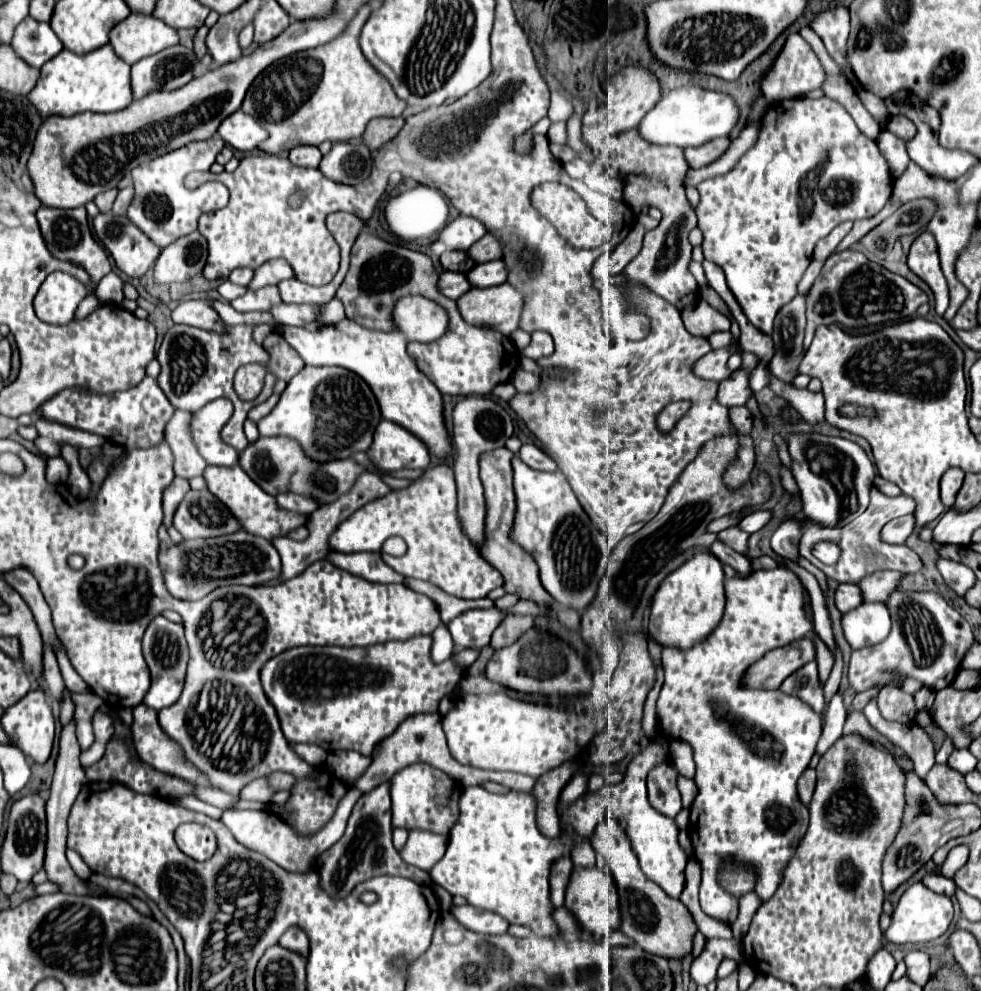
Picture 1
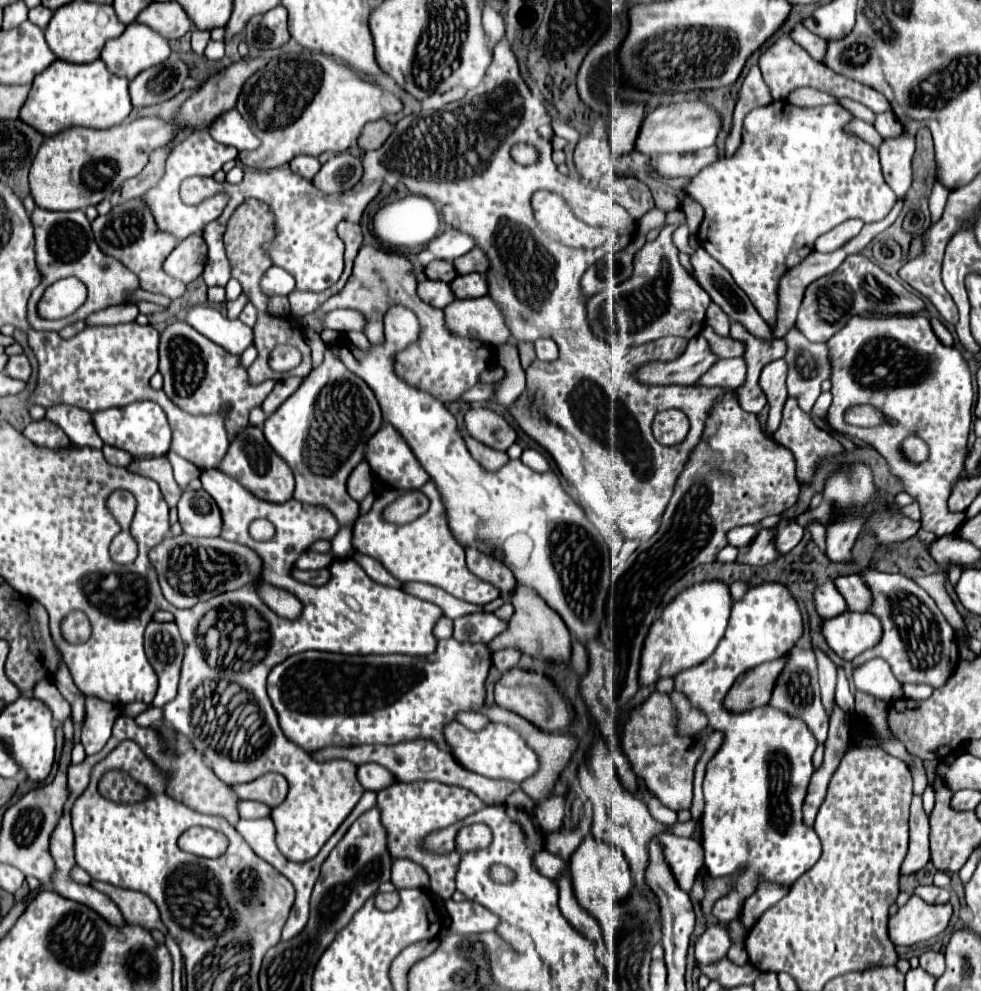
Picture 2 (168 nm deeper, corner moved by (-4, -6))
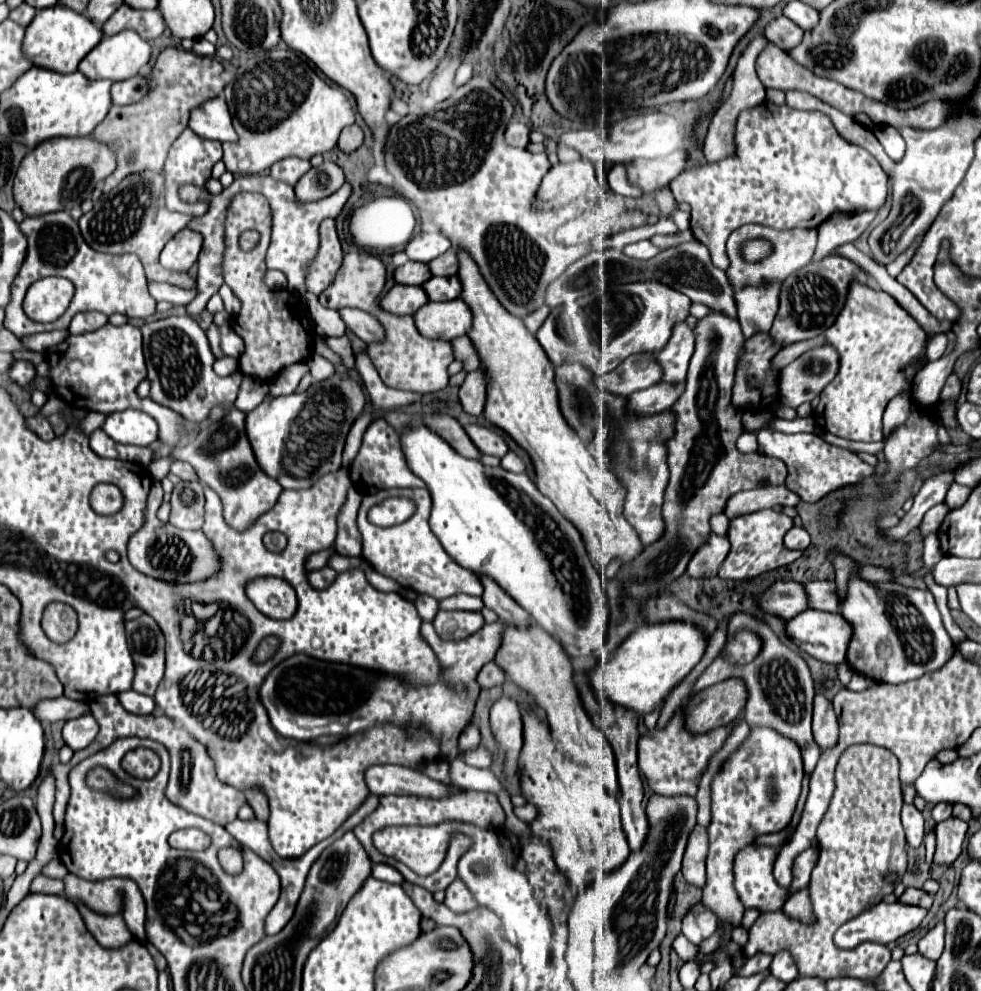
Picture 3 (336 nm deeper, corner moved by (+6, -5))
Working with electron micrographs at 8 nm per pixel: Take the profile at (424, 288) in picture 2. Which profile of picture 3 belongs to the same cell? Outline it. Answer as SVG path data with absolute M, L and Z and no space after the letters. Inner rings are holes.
M394 285L382 299L380 307L394 315L414 315L416 309L428 303L422 287L408 287L408 285Z

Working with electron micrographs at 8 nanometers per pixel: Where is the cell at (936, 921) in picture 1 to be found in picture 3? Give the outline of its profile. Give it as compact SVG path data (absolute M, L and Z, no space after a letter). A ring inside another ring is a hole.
M880 901L880 903L872 905L870 909L862 911L860 915L856 915L852 921L844 923L844 925L836 931L836 935L834 935L834 945L840 947L840 949L852 949L852 947L856 947L856 945L860 945L860 943L866 943L866 941L888 945L888 943L896 941L898 937L906 935L908 931L916 929L916 927L922 923L922 919L926 917L926 913L928 913L928 911L922 909L922 907L900 905L898 901L896 901L896 903L884 903L884 901Z

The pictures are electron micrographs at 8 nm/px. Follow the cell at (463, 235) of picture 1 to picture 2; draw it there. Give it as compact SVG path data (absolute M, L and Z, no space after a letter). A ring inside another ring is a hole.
M446 230L434 242L430 242L426 248L440 260L456 260L462 254L468 254L476 246L476 240L470 234L464 234L460 230Z

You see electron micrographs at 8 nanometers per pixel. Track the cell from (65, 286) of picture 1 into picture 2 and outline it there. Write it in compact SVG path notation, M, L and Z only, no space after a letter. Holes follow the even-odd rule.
M36 208L32 212L32 224L34 224L34 232L36 232L36 262L38 268L42 270L42 286L38 286L28 302L28 322L34 330L62 330L66 324L72 324L80 318L86 318L92 312L98 312L102 308L114 306L114 304L122 304L124 292L138 288L138 278L134 274L130 274L130 270L126 270L126 266L122 264L106 264L108 256L98 248L98 244L92 238L92 228L90 228L90 220L86 218L84 212L74 210L74 212L50 212L50 210L42 210ZM66 276L76 276L78 280L82 280L88 288L88 298L86 302L70 316L66 318L58 318L58 320L46 320L38 314L38 302L44 294L44 290L48 286L52 286L56 280L66 278Z

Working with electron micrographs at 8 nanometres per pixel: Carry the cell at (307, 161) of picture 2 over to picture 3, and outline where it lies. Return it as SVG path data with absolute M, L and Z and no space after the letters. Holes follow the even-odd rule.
M292 157L292 159L282 159L282 161L274 163L274 165L270 167L270 175L272 175L276 181L284 181L284 183L288 183L288 185L296 185L298 179L300 179L310 167L312 167L310 161Z

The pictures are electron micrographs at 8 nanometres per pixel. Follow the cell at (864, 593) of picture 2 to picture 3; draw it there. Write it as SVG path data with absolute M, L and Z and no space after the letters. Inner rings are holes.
M806 581L804 591L808 597L808 607L828 613L840 611L840 601L832 581Z

